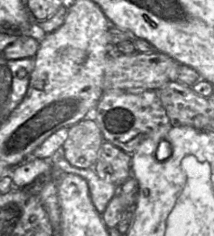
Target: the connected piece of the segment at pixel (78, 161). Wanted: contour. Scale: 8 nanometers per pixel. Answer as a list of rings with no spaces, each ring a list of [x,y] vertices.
[[[89,116],[68,128],[67,138],[60,151],[72,166],[92,168],[98,159],[103,141],[97,123]]]

